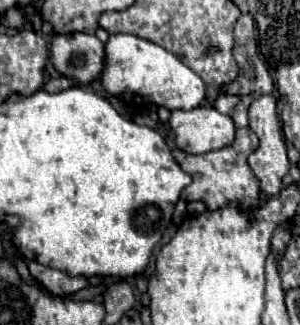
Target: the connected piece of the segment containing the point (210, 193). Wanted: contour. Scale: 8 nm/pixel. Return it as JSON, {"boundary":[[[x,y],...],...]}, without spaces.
{"boundary":[[[237,128],[233,146],[225,146],[221,150],[213,150],[213,152],[199,154],[199,156],[175,150],[173,156],[175,156],[177,164],[181,166],[183,172],[187,172],[193,178],[193,182],[181,192],[181,198],[185,202],[201,200],[209,210],[219,210],[219,208],[227,206],[229,202],[243,202],[245,210],[257,208],[259,206],[259,180],[253,176],[253,172],[247,164],[247,156],[255,148],[257,148],[255,132],[251,128]]]}

